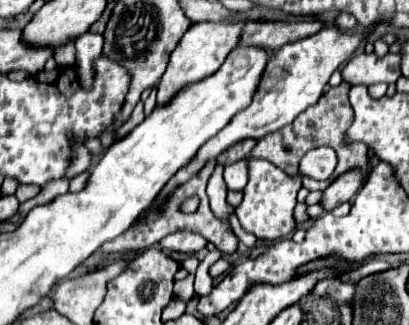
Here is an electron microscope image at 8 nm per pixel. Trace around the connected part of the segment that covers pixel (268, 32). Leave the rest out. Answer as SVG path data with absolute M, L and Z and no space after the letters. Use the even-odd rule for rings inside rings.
M248 22L242 30L238 46L254 46L266 52L274 52L288 42L316 34L320 28L320 22Z

